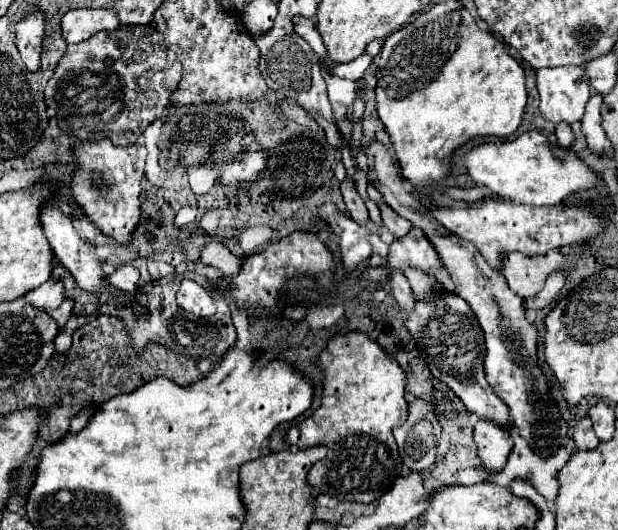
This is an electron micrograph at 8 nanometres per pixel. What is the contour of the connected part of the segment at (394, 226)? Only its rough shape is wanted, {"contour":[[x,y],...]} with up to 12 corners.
{"contour":[[381,204],[381,218],[395,238],[401,238],[413,224]]}

